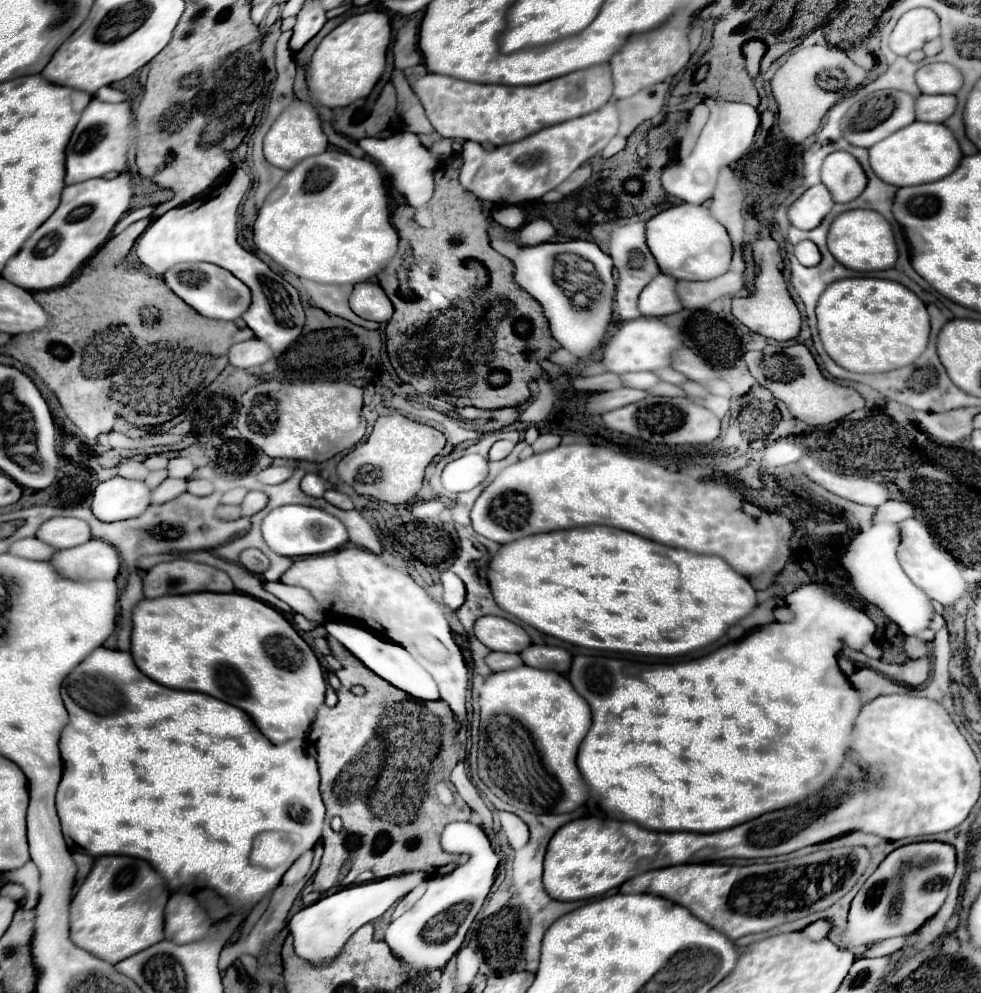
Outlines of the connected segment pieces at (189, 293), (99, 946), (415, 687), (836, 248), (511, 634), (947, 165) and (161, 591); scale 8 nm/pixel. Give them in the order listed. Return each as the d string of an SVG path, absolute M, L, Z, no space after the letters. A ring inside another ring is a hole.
M192 262L192 264L176 264L164 274L166 284L194 310L202 316L216 318L216 320L236 320L240 318L250 306L250 290L244 282L240 282L234 274L216 264L206 262Z
M102 856L96 858L92 870L88 872L86 880L78 888L78 892L72 898L70 904L70 938L72 942L94 954L96 958L102 958L110 964L118 964L124 958L130 958L158 942L164 940L164 906L168 900L168 890L164 880L152 870L152 866L140 858L132 856Z
M326 622L324 624L326 632L336 638L348 652L352 652L360 662L364 662L366 668L370 668L374 674L378 674L380 678L384 678L386 682L390 682L392 686L404 690L406 694L418 698L418 700L436 700L438 692L436 692L436 682L432 680L432 676L398 644L394 642L386 642L376 638L372 632L348 624L348 622Z
M850 210L838 216L828 232L828 250L840 264L858 272L876 272L894 268L898 260L898 248L890 222L874 210Z
M498 616L478 618L474 626L474 634L490 650L522 652L526 646L530 646L530 636L522 626Z
M918 120L870 148L870 166L876 172L876 176L898 188L946 178L958 168L960 160L962 160L960 144L948 126Z
M176 558L160 562L144 574L144 596L160 598L166 594L190 592L232 592L230 578L212 566Z

